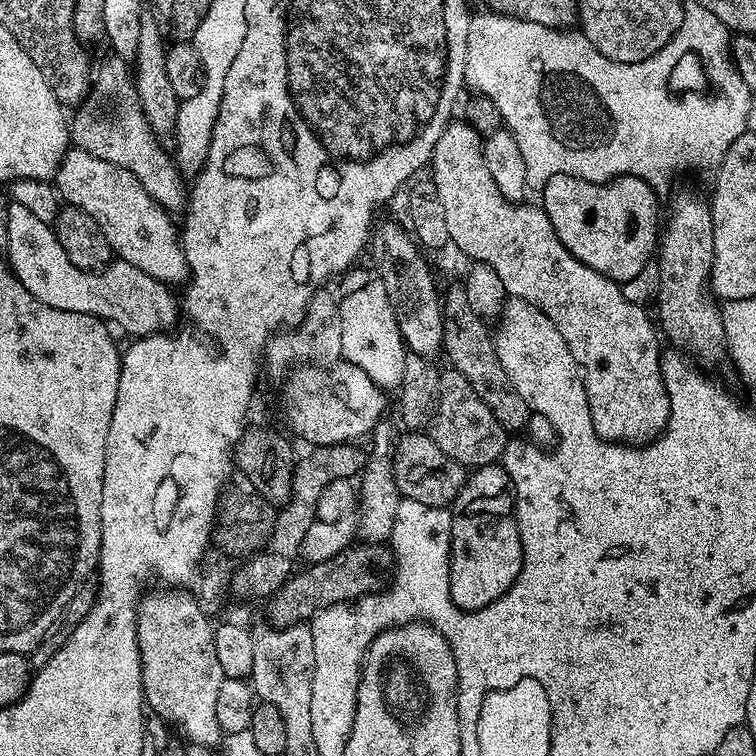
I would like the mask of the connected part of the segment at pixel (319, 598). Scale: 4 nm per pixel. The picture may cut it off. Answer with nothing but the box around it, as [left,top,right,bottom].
[267,542,394,626]

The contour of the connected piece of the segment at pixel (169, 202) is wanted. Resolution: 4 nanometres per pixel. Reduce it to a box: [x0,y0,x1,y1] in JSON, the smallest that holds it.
[70,54,186,210]

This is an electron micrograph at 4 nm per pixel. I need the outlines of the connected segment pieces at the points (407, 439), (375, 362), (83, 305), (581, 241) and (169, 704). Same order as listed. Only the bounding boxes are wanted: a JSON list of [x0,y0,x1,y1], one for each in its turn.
[[392,430,466,508],[340,280,408,390],[6,202,177,338],[542,174,662,282],[136,590,224,746]]

